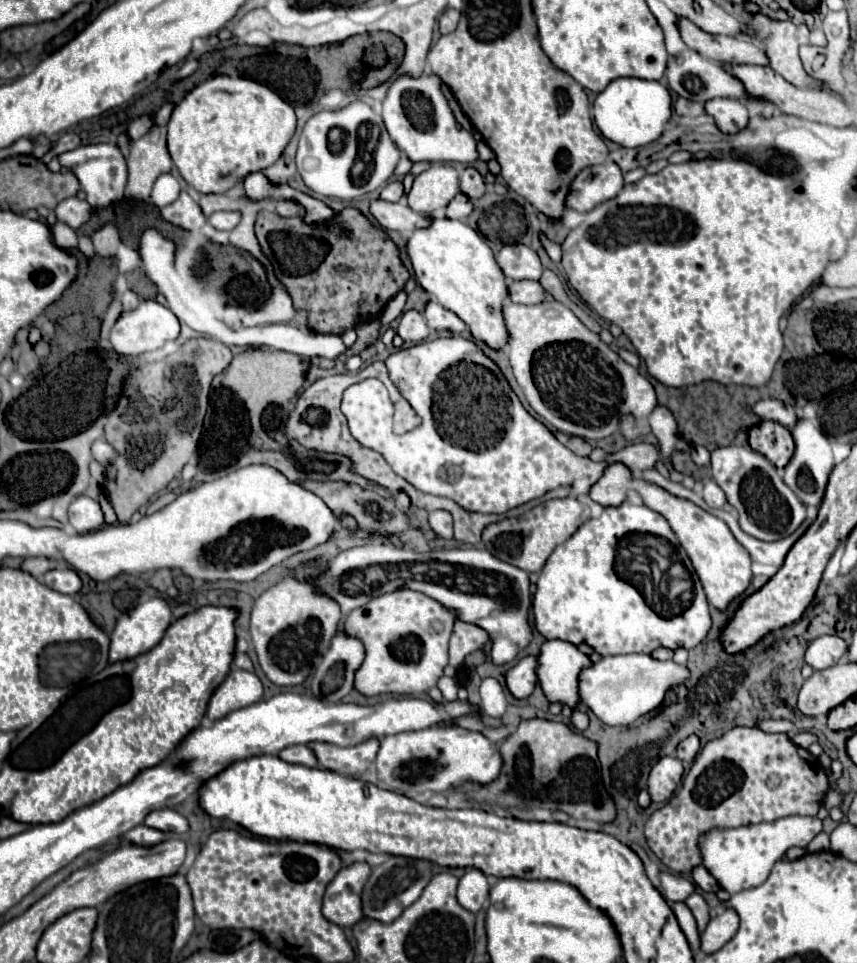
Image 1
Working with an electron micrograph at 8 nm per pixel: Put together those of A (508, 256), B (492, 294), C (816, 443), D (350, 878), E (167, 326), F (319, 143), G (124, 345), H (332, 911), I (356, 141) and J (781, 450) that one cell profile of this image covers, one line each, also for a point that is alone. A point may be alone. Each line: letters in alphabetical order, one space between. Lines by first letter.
A
B
C
D H
E G
F I
J

